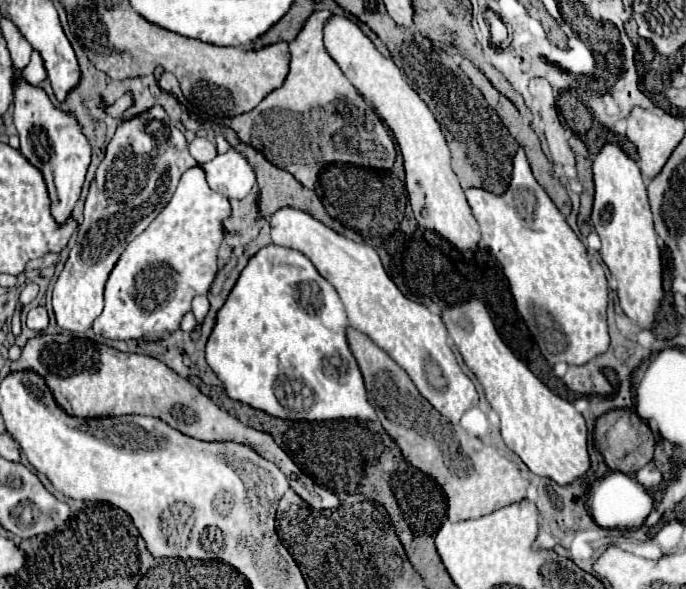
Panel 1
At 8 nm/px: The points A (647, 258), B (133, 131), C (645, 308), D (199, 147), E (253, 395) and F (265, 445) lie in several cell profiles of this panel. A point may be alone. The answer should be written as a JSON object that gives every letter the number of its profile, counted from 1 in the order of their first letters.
{"A":1,"B":2,"C":1,"D":3,"E":4,"F":5}

